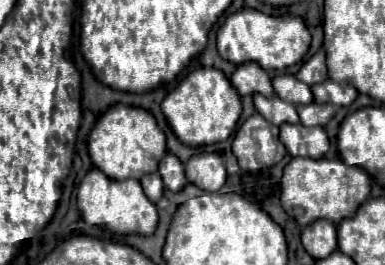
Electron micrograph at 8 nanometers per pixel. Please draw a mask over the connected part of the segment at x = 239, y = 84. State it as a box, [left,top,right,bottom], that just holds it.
[229,62,275,98]

